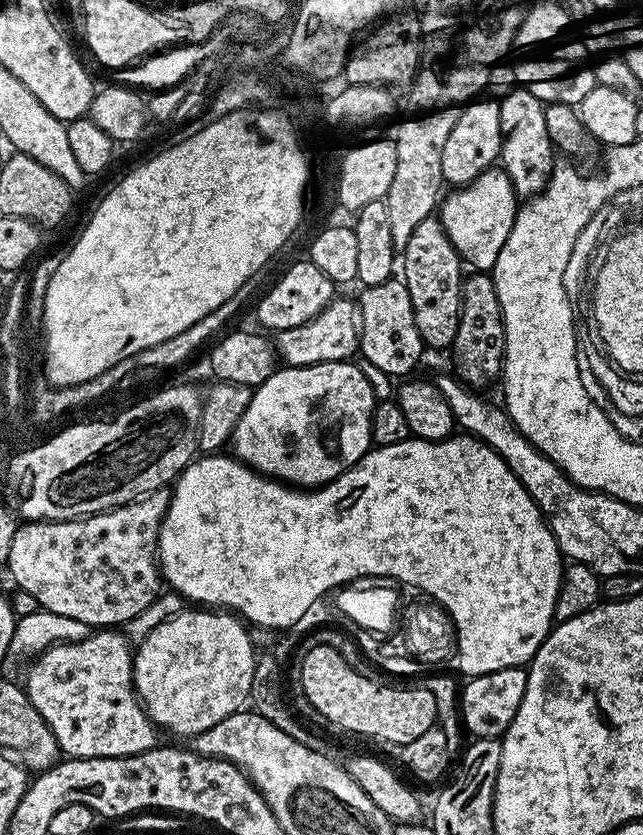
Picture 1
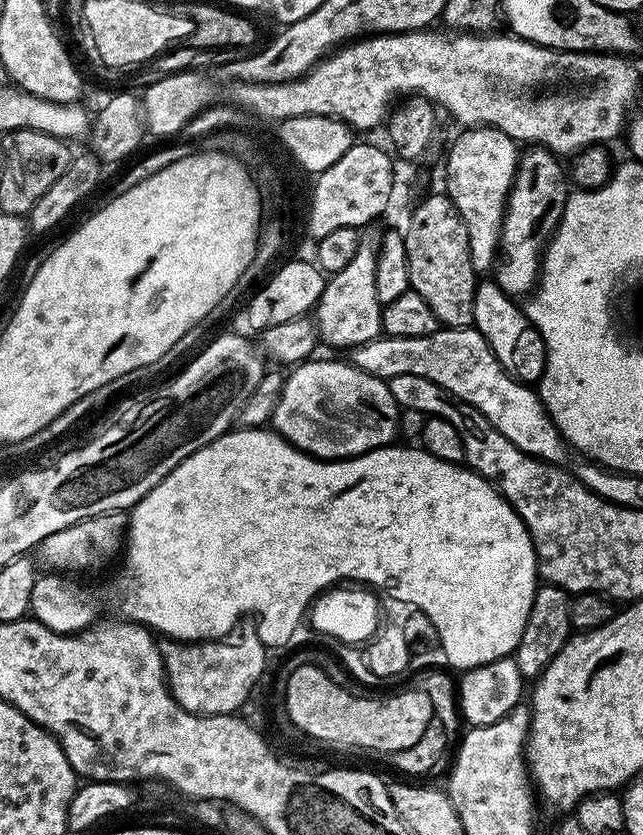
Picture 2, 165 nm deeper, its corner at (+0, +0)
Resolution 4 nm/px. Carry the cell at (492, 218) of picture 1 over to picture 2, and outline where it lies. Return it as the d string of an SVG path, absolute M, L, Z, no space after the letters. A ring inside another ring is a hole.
M484 278L477 283L474 294L474 327L486 338L494 358L510 375L522 384L539 385L544 376L548 351L540 331L528 321L527 311L520 308L513 297L508 296L497 286L495 279Z

